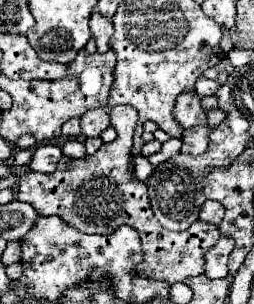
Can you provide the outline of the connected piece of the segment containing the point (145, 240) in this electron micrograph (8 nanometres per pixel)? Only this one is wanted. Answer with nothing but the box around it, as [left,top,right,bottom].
[17,106,219,284]

